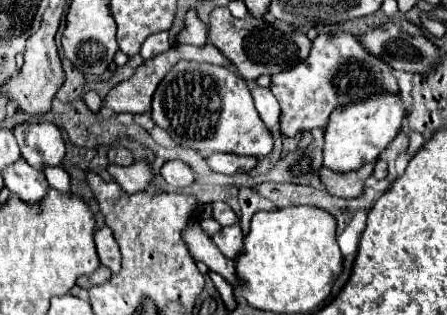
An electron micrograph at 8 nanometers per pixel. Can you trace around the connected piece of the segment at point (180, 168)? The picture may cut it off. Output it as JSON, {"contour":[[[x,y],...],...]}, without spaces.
{"contour":[[[166,161],[162,165],[162,169],[160,169],[160,175],[164,177],[164,181],[168,185],[178,187],[178,189],[182,189],[182,187],[186,187],[186,185],[190,185],[194,181],[192,169],[182,161]]]}

